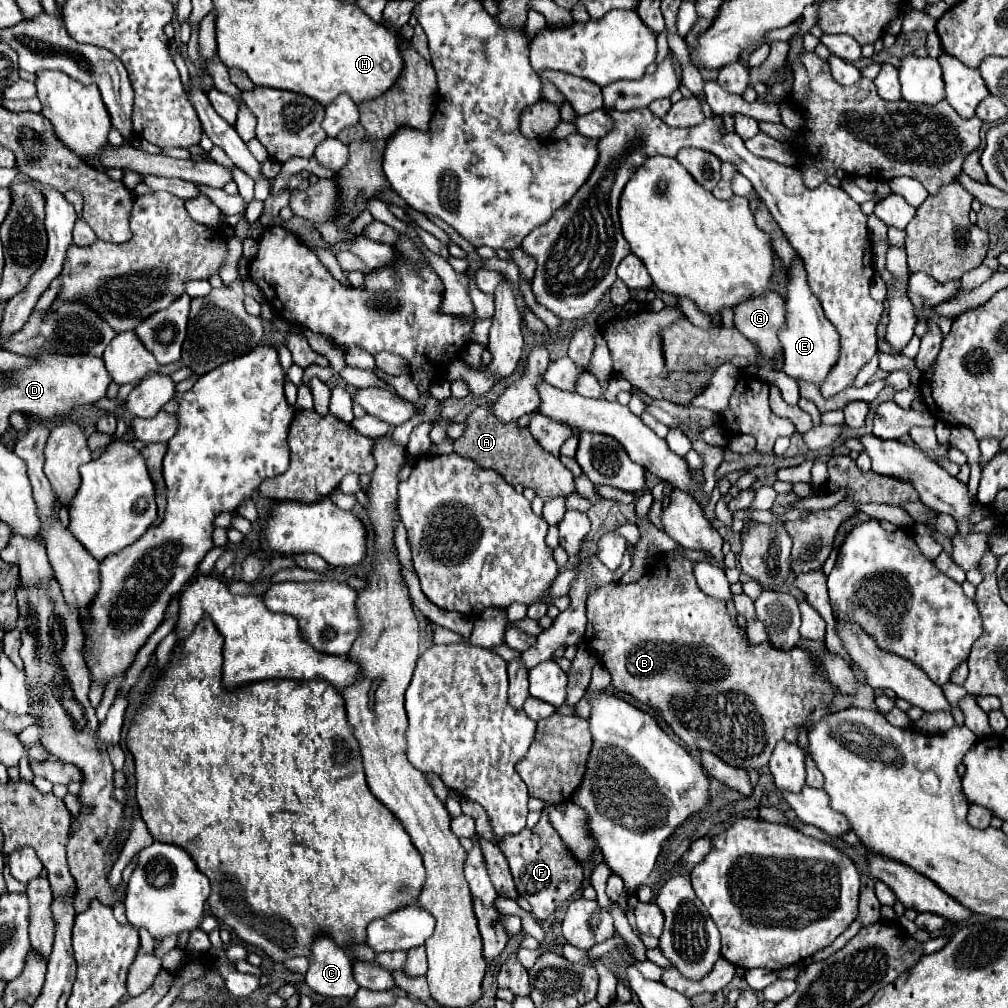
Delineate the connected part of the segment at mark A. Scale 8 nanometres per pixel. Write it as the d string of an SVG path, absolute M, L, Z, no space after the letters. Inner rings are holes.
M486 402L472 410L472 414L464 422L464 434L454 442L454 452L472 458L482 468L492 468L500 472L508 484L522 484L524 488L532 488L540 498L568 496L570 492L574 492L574 476L560 462L560 458L554 458L554 454L542 450L542 446L538 446L528 428L520 428L518 422L498 422L498 418L490 414L490 406L494 404Z

